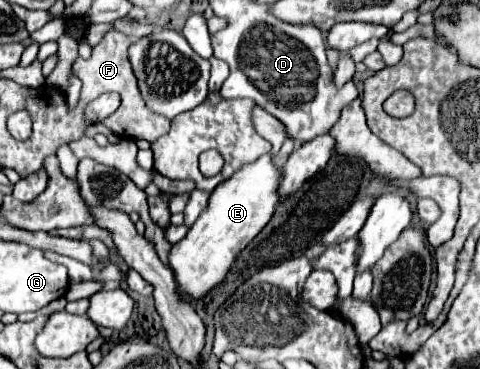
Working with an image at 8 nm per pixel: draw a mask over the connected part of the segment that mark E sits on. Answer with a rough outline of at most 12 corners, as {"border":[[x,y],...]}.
{"border":[[243,164],[173,244],[179,292],[201,298],[271,220],[283,172]]}

